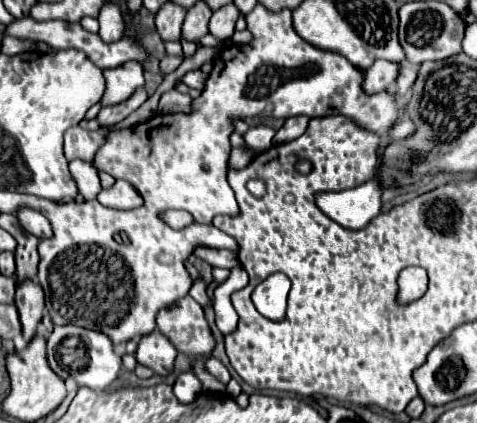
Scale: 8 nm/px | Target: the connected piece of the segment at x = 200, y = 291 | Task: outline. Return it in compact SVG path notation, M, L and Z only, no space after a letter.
M194 278L194 282L192 282L192 288L190 288L190 292L188 292L198 304L202 304L202 306L206 306L206 304L210 304L210 298L206 296L206 284L204 284L204 280L202 278Z

